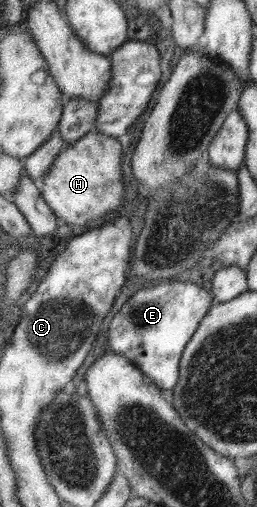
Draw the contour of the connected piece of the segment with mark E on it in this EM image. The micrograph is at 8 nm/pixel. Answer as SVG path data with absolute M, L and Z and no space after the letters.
M182 279L145 287L129 296L113 317L108 330L108 351L127 357L158 387L171 395L179 378L182 352L202 318L212 307L215 295L207 282L186 283Z

